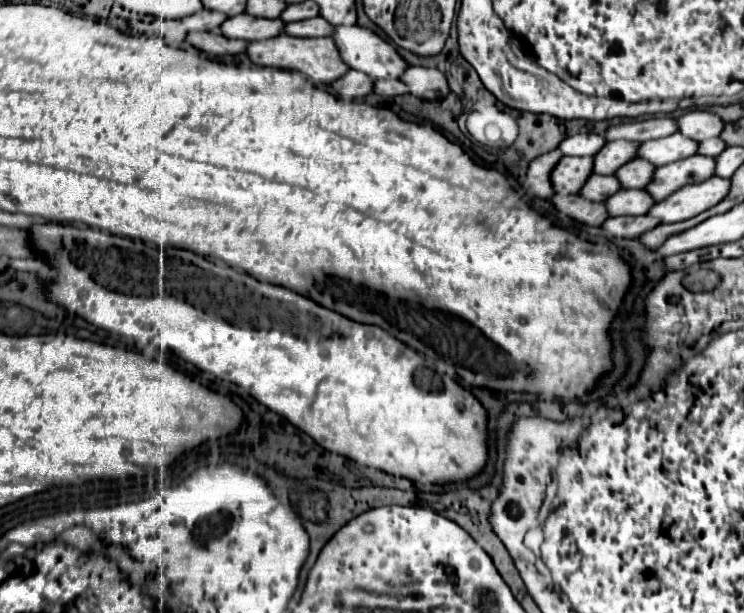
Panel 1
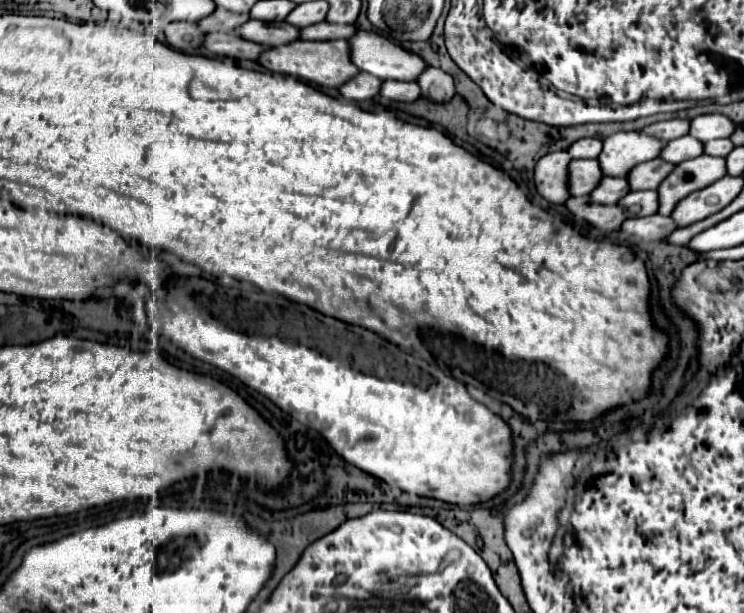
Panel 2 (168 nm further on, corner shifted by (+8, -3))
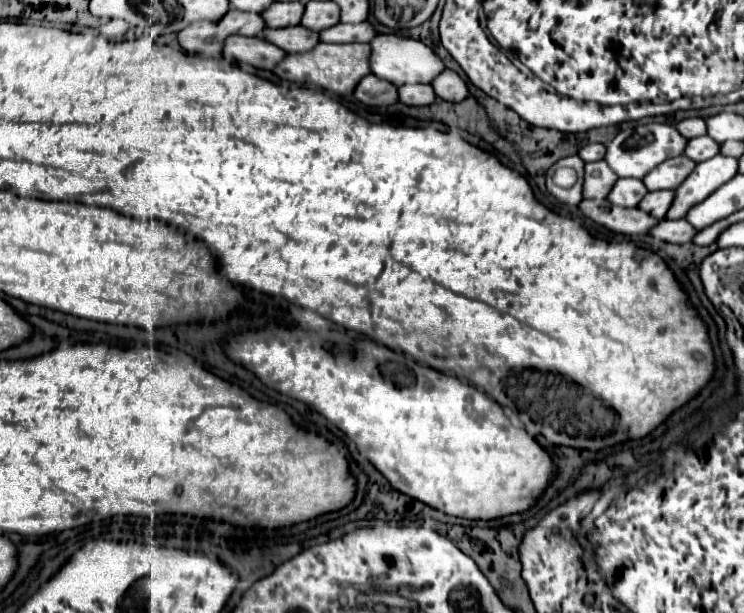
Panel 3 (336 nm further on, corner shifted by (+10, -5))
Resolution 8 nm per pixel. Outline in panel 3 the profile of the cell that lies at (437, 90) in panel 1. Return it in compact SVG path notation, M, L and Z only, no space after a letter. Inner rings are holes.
M444 69L434 81L432 81L432 87L434 87L434 93L444 99L444 101L452 101L452 103L458 103L462 101L466 95L468 95L468 87L466 83L450 69Z

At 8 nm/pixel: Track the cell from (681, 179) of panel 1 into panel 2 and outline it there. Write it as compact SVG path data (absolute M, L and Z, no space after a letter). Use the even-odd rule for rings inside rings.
M700 155L696 159L676 165L670 177L658 187L660 193L660 215L670 215L680 199L704 189L726 175L726 159Z

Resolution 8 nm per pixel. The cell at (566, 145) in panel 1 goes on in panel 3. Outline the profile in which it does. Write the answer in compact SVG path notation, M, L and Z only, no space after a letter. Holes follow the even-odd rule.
M588 143L588 145L584 145L578 151L578 157L588 163L588 161L600 161L604 157L604 153L606 153L604 145L600 145L600 143Z

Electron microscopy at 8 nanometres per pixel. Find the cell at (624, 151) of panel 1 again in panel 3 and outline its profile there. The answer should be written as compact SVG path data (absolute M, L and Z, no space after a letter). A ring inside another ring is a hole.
M648 123L648 125L636 125L634 129L622 129L608 145L606 145L606 157L604 161L618 177L636 177L642 179L648 171L652 171L658 163L682 155L686 147L686 139L672 127L664 123Z

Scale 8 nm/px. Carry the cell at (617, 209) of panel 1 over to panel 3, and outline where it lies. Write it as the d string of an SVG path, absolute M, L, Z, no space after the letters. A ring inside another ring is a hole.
M652 191L652 193L646 193L644 199L640 201L638 209L642 209L644 213L656 217L656 219L664 219L666 211L668 211L668 205L672 203L672 197L674 197L674 191Z

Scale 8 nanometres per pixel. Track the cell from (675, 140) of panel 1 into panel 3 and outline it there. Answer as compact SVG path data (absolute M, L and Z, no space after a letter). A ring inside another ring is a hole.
M702 135L702 137L694 137L688 141L684 155L688 155L688 159L700 163L700 161L714 157L718 151L720 151L720 145L716 141L712 141L708 135Z

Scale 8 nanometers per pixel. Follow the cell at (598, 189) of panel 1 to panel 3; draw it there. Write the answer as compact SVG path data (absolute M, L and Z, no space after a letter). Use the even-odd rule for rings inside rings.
M618 179L606 199L612 201L612 205L636 207L644 195L646 187L640 179Z

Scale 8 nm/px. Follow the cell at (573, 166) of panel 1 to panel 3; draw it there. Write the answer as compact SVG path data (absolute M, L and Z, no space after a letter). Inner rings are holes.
M594 161L584 165L584 199L604 199L616 183L616 173L604 163Z

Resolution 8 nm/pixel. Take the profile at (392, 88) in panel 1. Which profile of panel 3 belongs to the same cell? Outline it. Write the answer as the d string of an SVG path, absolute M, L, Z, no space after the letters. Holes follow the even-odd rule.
M402 85L398 87L398 101L404 105L430 105L434 101L430 85Z

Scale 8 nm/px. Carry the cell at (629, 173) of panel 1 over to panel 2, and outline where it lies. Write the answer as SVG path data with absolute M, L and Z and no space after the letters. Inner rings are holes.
M652 159L652 161L640 163L628 175L630 187L634 191L640 191L640 189L658 189L660 183L674 171L674 167L676 167L674 163L668 163L664 159Z

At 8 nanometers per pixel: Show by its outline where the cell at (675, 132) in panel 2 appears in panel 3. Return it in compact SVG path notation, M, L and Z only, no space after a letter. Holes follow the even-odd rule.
M698 117L684 119L684 121L676 123L676 129L678 129L680 135L686 137L686 139L694 139L694 137L706 135L706 123L704 123L704 119L698 119Z

